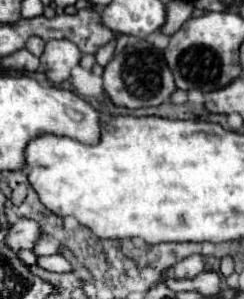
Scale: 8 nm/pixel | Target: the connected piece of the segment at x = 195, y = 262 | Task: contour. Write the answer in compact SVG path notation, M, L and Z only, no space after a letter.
M190 255L174 265L176 279L194 279L204 269L204 259L200 255Z

